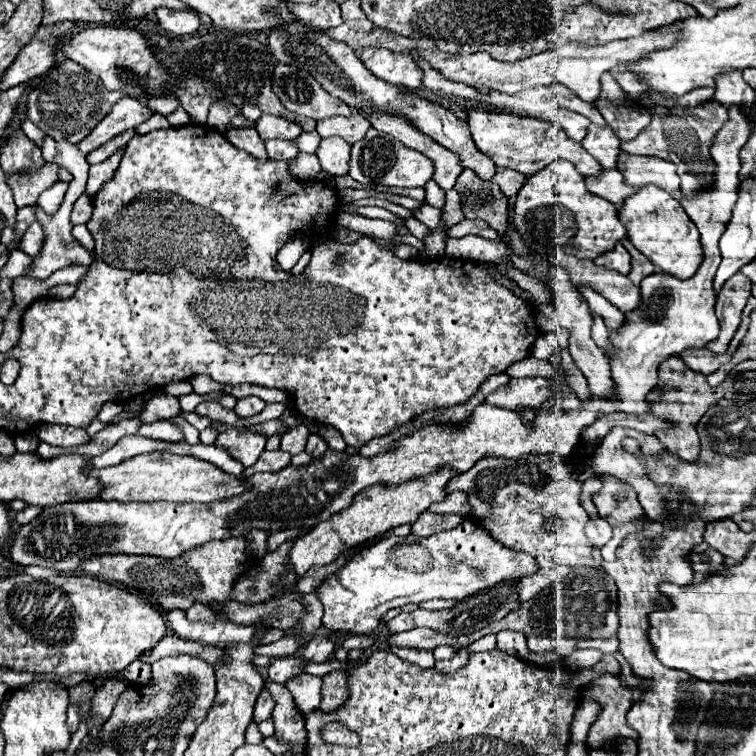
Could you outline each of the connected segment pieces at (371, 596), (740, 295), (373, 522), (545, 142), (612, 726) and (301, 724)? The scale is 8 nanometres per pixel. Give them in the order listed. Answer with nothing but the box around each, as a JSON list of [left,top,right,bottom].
[[317,519,537,633],[707,273,751,353],[285,469,453,579],[469,109,603,175],[581,673,641,747],[265,681,307,755]]

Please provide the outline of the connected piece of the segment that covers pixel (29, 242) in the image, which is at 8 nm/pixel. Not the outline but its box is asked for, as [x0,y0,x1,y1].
[19,221,45,257]

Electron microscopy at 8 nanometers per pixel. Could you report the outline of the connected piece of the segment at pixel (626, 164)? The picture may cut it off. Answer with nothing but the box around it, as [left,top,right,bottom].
[619,155,681,199]

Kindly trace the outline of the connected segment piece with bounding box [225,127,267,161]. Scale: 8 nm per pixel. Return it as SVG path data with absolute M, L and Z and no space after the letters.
M245 127L245 129L229 129L225 133L225 137L237 147L237 149L243 149L251 155L255 155L257 159L267 159L267 153L265 153L265 145L261 141L261 137L257 135L255 129L251 127Z

